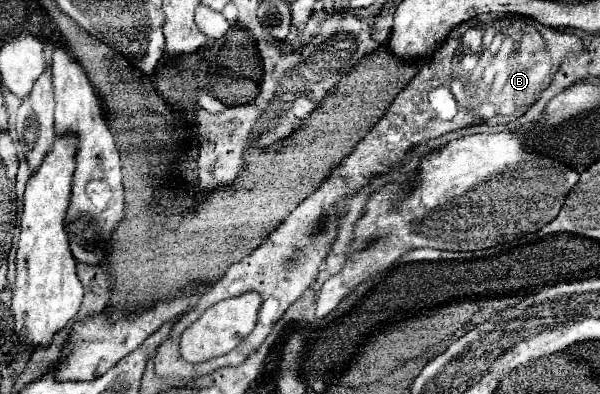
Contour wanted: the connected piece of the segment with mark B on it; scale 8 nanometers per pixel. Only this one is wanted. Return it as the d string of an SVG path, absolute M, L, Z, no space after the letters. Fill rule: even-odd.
M509 16L499 22L491 22L495 32L481 32L481 22L471 20L455 28L449 34L447 42L437 50L433 60L423 64L415 78L399 92L395 102L389 106L387 114L375 124L375 128L353 148L353 152L337 166L331 176L309 196L305 198L269 236L267 240L245 256L241 262L229 266L227 274L217 280L205 294L201 294L197 306L183 314L177 324L171 328L169 338L157 348L155 354L155 372L161 378L181 376L195 378L205 376L223 366L239 366L249 354L253 354L263 340L269 336L277 320L285 314L285 310L303 296L303 292L315 282L319 274L319 266L323 264L331 244L337 238L339 218L347 208L347 198L357 194L371 178L379 174L387 174L393 168L399 168L403 158L417 144L439 138L447 132L459 130L463 126L479 124L479 116L483 116L483 104L487 104L487 116L495 116L495 124L515 122L527 108L541 96L547 84L553 78L553 72L559 68L563 56L571 52L581 52L583 42L565 32L557 32L553 28L541 26L531 18ZM447 86L455 96L459 108L465 116L455 116L453 120L441 120L431 112L431 90ZM245 292L259 292L263 304L259 308L259 320L255 330L229 354L205 360L199 364L191 364L179 354L179 336L181 332L195 322L209 306L217 304L217 300L241 296Z

